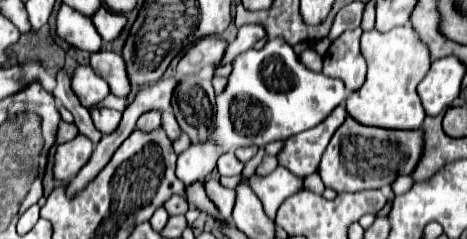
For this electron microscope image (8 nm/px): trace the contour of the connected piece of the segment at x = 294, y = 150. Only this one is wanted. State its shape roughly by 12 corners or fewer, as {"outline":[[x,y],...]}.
{"outline":[[335,107],[317,127],[293,135],[277,153],[281,167],[305,179],[347,117]]}

